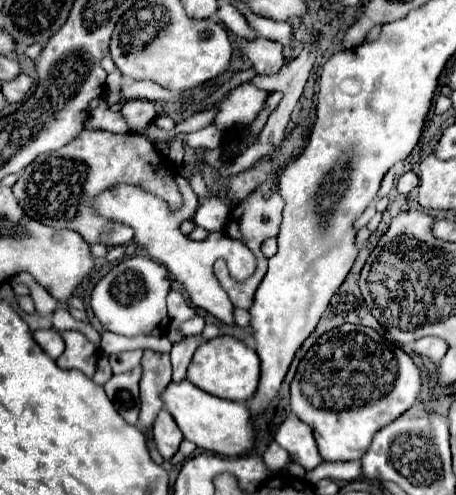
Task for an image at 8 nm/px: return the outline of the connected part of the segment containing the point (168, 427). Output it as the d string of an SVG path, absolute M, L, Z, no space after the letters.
M160 410L158 418L154 422L154 442L164 460L170 460L176 454L182 438L184 436L182 436L178 424L174 422L174 418L170 416L170 412Z

